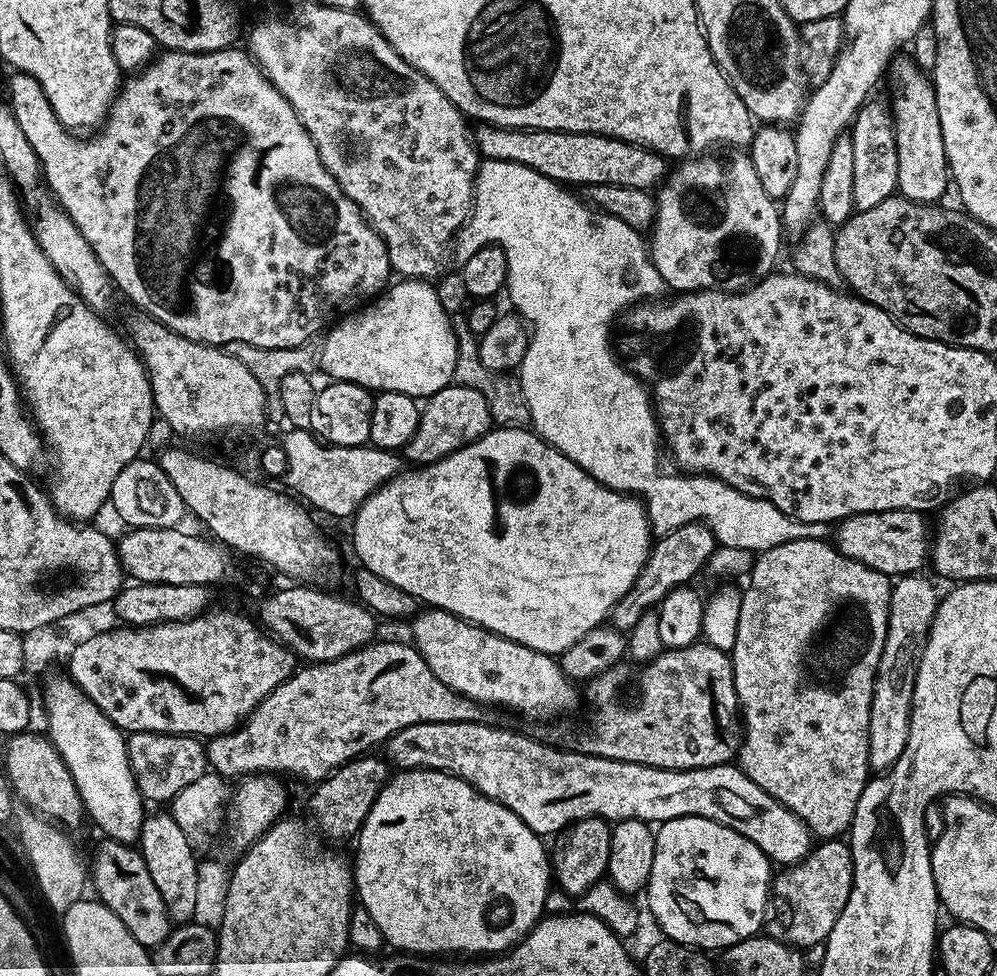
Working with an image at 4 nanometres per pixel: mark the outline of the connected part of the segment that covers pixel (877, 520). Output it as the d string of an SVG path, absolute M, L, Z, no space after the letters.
M882 510L881 512L863 512L848 516L839 521L834 528L834 543L846 558L870 566L870 570L880 572L889 578L911 576L919 573L920 568L930 560L930 524L925 513L914 510Z

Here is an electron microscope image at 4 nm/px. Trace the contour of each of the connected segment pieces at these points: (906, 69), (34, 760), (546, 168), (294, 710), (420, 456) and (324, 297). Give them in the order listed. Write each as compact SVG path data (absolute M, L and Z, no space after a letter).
M900 54L892 60L886 72L886 80L892 83L892 133L896 136L898 150L899 195L919 204L936 204L950 188L948 159L942 142L942 122L938 122L936 89L932 87L929 73L923 72L911 55Z
M29 730L15 733L3 749L5 751L3 771L8 777L15 799L49 822L55 822L65 829L76 828L86 820L78 786L74 784L74 778L66 762L62 760L62 754L58 754L52 741L47 735L35 736L34 732Z
M480 124L475 129L474 139L484 160L518 162L565 186L609 184L652 190L663 184L670 171L670 164L664 161L667 159L661 153L643 144L631 144L623 138L599 136L593 132L499 128L493 124Z
M382 640L365 644L337 660L327 660L324 664L312 662L293 672L250 713L240 727L207 741L211 771L223 778L283 774L285 777L297 776L300 780L319 782L348 760L355 760L357 756L375 749L372 748L375 744L383 745L406 726L422 722L484 722L489 719L489 709L485 705L458 694L458 690L450 690L450 686L438 679L430 666L426 666L411 643Z
M451 383L423 401L418 428L414 430L414 436L410 438L410 442L406 442L402 450L403 459L407 463L409 460L409 465L412 466L433 464L454 454L454 450L462 450L462 446L482 438L493 424L490 406L478 390Z
M233 46L213 52L161 51L147 68L141 68L123 81L93 140L83 140L80 137L83 135L62 126L34 77L18 71L11 75L6 103L14 118L18 118L22 134L30 138L34 154L38 154L42 180L49 193L72 219L74 226L78 226L82 238L90 242L113 285L119 291L121 288L139 311L148 313L170 330L191 340L217 346L249 344L259 348L302 348L315 332L323 333L333 322L357 311L365 302L385 291L392 272L388 248L360 213L359 206L346 198L330 170L322 166L310 134L302 126L298 114L294 114L294 106L286 102L284 95L270 83L268 75L243 47Z

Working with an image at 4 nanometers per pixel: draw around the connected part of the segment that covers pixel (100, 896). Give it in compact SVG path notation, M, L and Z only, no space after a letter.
M101 839L96 853L90 860L90 888L95 899L104 904L138 938L143 948L155 950L166 939L170 931L168 911L162 902L162 894L158 894L158 886L150 879L150 870L146 870L146 862L133 845L123 844L117 840Z

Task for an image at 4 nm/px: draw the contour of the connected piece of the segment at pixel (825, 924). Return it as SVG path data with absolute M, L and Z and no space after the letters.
M833 838L817 843L801 864L793 864L775 873L770 911L766 917L766 932L772 939L801 950L809 950L815 944L816 947L823 945L828 939L852 889L852 849L842 841Z

